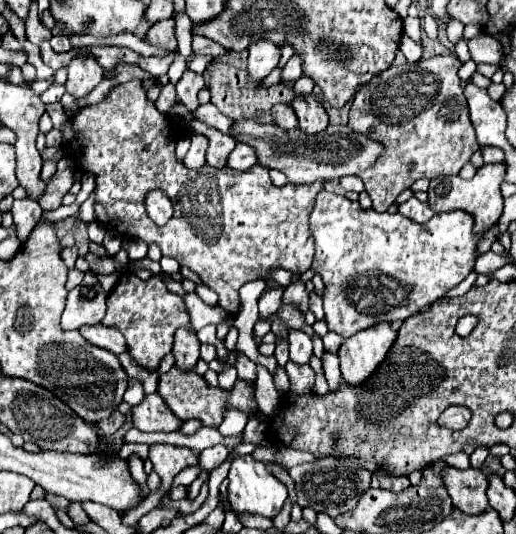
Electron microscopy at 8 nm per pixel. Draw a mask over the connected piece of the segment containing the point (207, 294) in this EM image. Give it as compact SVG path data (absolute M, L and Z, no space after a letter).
M202 283L196 285L196 295L198 295L204 303L208 303L208 305L218 305L218 297L216 297L216 293L214 293L212 289L208 289L206 285L202 285Z

